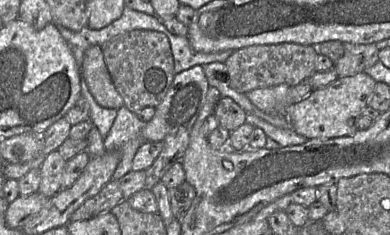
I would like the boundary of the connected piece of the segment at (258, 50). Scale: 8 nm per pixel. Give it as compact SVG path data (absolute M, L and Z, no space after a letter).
M277 43L253 45L234 50L225 61L230 78L230 86L238 92L247 93L253 89L287 84L297 86L301 81L310 79L316 72L317 53L313 45L298 43Z

